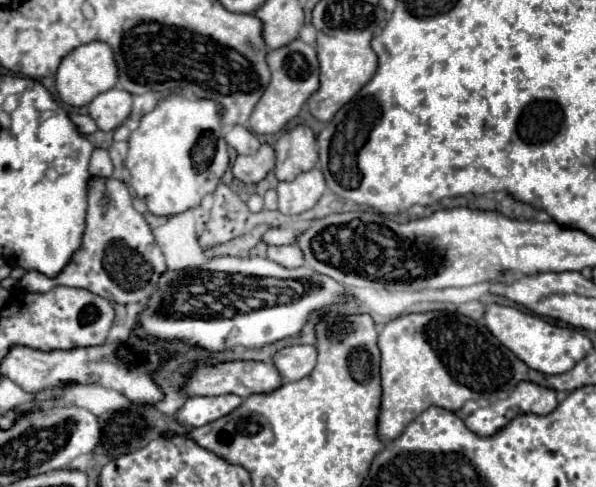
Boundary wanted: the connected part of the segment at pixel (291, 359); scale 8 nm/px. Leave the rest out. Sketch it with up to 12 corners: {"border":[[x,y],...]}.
{"border":[[290,345],[272,361],[282,381],[298,381],[312,373],[316,349]]}

